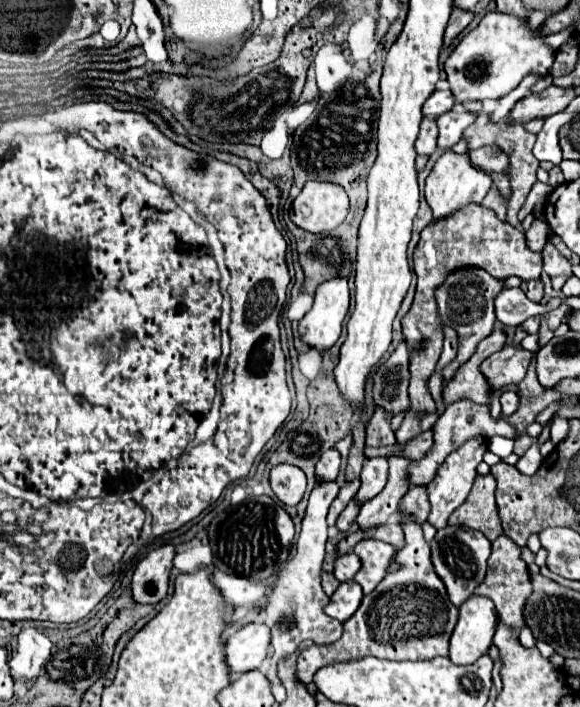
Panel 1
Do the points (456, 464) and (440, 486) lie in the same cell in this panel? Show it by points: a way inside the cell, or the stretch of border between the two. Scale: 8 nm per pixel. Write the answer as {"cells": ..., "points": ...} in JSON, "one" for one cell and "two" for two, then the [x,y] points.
{"cells":"one","points":[[449,476]]}

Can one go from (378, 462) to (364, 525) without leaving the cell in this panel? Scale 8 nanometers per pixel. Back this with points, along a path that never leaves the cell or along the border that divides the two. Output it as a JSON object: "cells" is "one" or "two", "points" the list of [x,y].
{"cells":"two","points":[[361,506],[379,495],[385,488],[389,474],[388,458]]}

